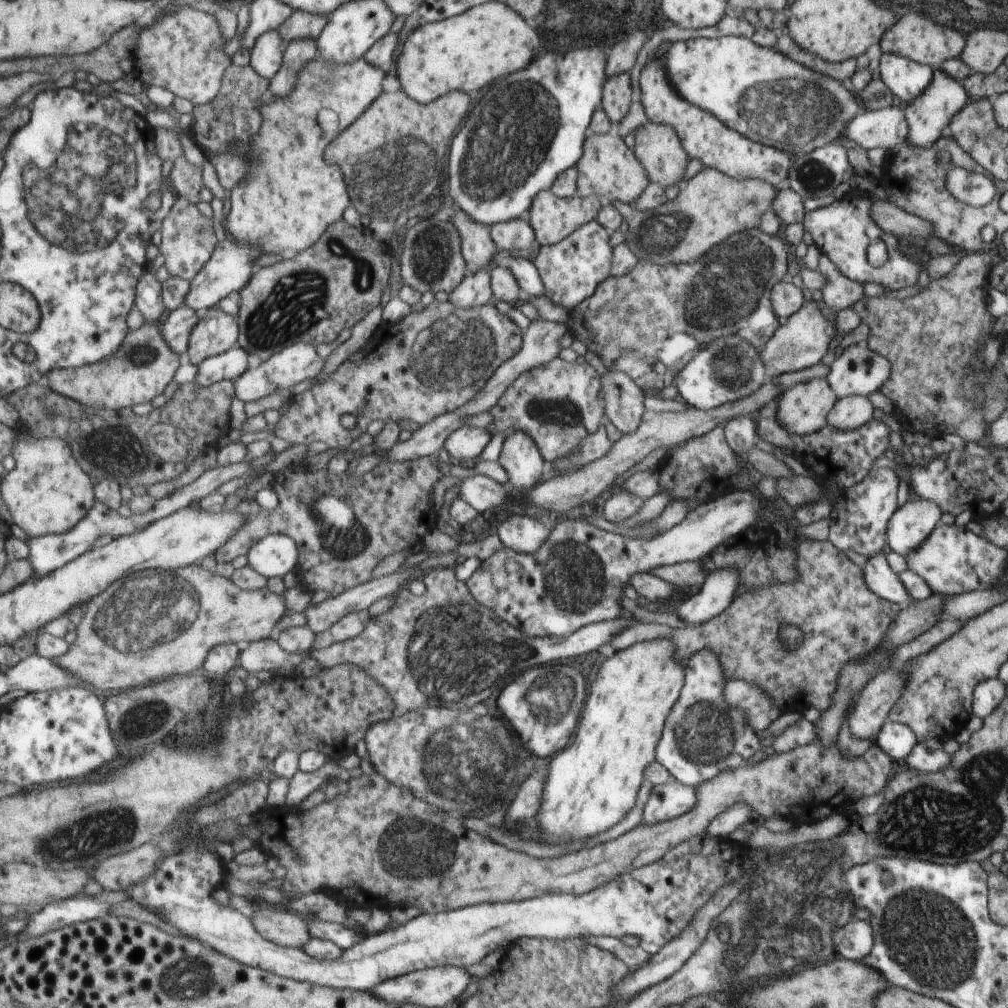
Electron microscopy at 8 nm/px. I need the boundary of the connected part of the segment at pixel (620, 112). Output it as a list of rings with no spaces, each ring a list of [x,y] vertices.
[[[622,73],[608,78],[604,83],[605,97],[603,109],[611,122],[619,122],[626,116],[632,101],[630,73]]]

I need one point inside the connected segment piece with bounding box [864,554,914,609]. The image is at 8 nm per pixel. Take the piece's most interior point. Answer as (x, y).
(881, 579)

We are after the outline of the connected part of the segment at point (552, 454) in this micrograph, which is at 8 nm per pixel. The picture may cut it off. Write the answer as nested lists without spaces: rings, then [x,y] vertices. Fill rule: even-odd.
[[[556,356],[549,363],[522,373],[500,397],[500,400],[488,411],[494,417],[490,434],[502,431],[505,438],[516,431],[528,433],[537,446],[544,451],[544,458],[553,461],[558,457],[567,455],[578,448],[578,445],[590,433],[598,430],[600,416],[604,416],[604,403],[602,402],[602,389],[598,372],[588,363],[569,363]]]

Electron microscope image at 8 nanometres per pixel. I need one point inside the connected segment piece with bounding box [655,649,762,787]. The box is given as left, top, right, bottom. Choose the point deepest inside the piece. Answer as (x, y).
(703, 735)

